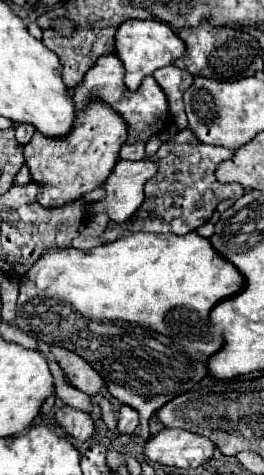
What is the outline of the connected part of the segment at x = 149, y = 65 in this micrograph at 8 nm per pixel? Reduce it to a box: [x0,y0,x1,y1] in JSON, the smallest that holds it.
[116,19,186,91]

